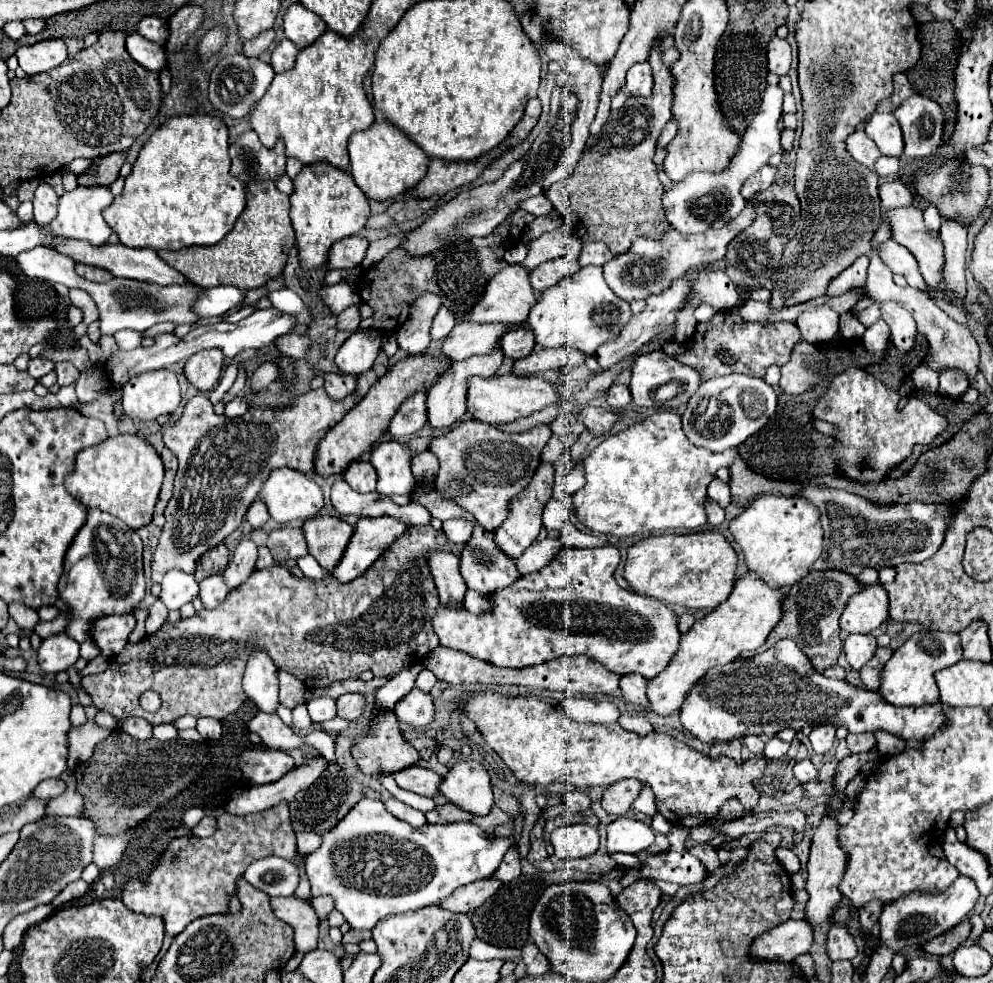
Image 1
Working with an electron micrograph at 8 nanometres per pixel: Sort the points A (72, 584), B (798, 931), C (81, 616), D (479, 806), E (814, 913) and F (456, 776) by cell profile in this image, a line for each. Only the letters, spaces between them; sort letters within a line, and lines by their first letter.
A C
B
D F
E

